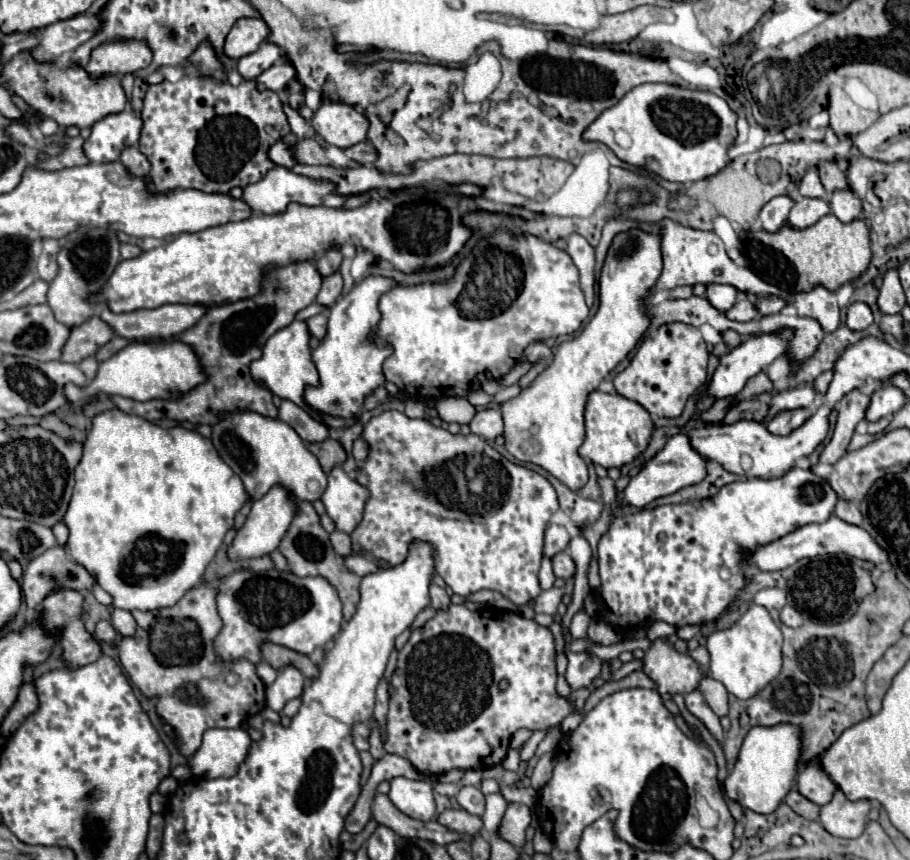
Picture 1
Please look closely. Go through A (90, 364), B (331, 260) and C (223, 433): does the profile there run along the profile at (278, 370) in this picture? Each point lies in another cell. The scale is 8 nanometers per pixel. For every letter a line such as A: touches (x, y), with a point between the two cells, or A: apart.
A: apart
B: apart
C: apart

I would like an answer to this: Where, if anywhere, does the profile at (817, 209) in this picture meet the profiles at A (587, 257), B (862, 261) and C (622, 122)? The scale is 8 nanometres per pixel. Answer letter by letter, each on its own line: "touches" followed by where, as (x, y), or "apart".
A: apart
B: touches (810, 225)
C: apart

